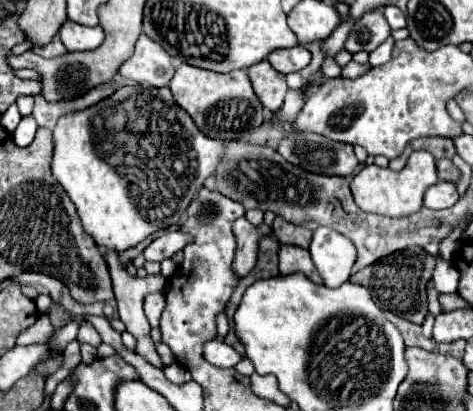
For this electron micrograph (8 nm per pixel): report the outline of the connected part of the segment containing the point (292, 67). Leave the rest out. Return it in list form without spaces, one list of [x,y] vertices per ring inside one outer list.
[[[297,45],[291,49],[275,49],[269,53],[267,59],[279,73],[287,75],[287,73],[301,71],[303,67],[307,67],[311,61],[311,53],[307,51],[307,47]]]

